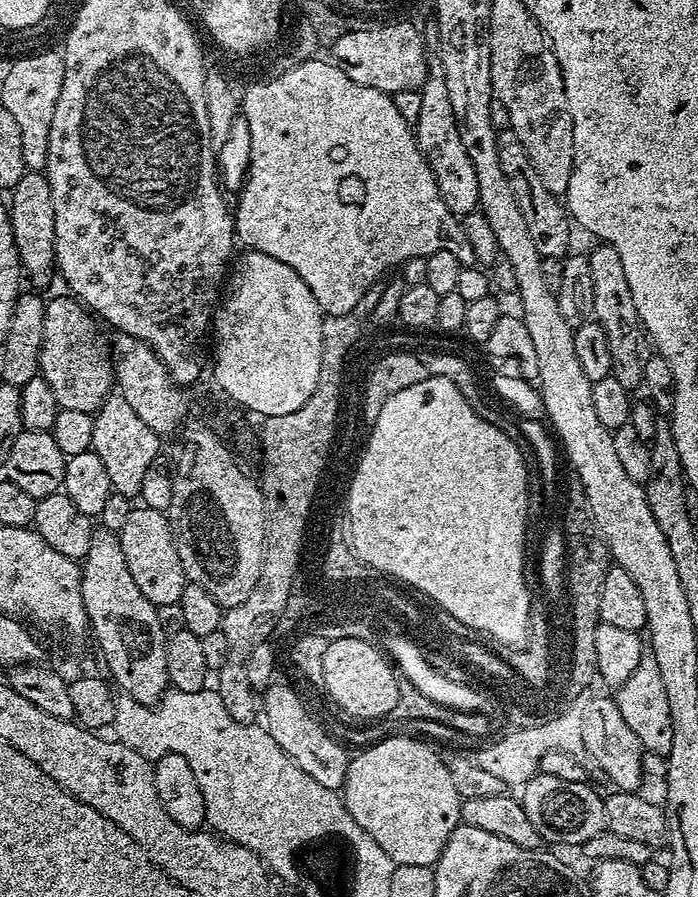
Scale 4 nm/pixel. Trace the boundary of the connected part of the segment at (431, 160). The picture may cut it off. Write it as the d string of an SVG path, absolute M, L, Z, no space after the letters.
M432 74L418 90L422 94L422 110L414 126L416 145L434 174L434 182L438 182L438 194L440 200L446 202L448 213L457 218L466 217L480 206L478 177L474 165L470 163L470 157L462 147L462 138L458 134L458 122L454 118L454 109L450 106L446 82L443 76Z

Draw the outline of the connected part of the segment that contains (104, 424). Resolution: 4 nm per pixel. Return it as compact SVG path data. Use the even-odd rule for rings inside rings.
M118 394L109 395L101 408L94 413L94 438L91 451L102 458L102 466L106 466L106 474L110 474L113 493L129 498L139 497L142 490L142 478L146 470L150 470L150 462L161 455L161 437L156 435L138 414L130 407L130 402Z

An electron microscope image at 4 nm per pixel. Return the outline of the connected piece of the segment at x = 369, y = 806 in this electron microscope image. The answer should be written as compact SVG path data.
M385 735L383 740L377 740L359 749L360 752L348 761L348 773L344 779L342 799L350 818L390 854L396 865L432 866L439 860L442 850L448 844L450 834L460 823L460 806L462 795L456 789L456 780L450 769L444 765L444 760L436 752L431 743L422 740L412 740L409 736Z

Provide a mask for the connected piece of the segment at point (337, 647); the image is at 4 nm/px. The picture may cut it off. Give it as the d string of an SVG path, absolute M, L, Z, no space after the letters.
M358 638L330 639L323 659L323 691L344 712L361 716L361 721L376 722L387 718L398 700L398 672L379 647Z

